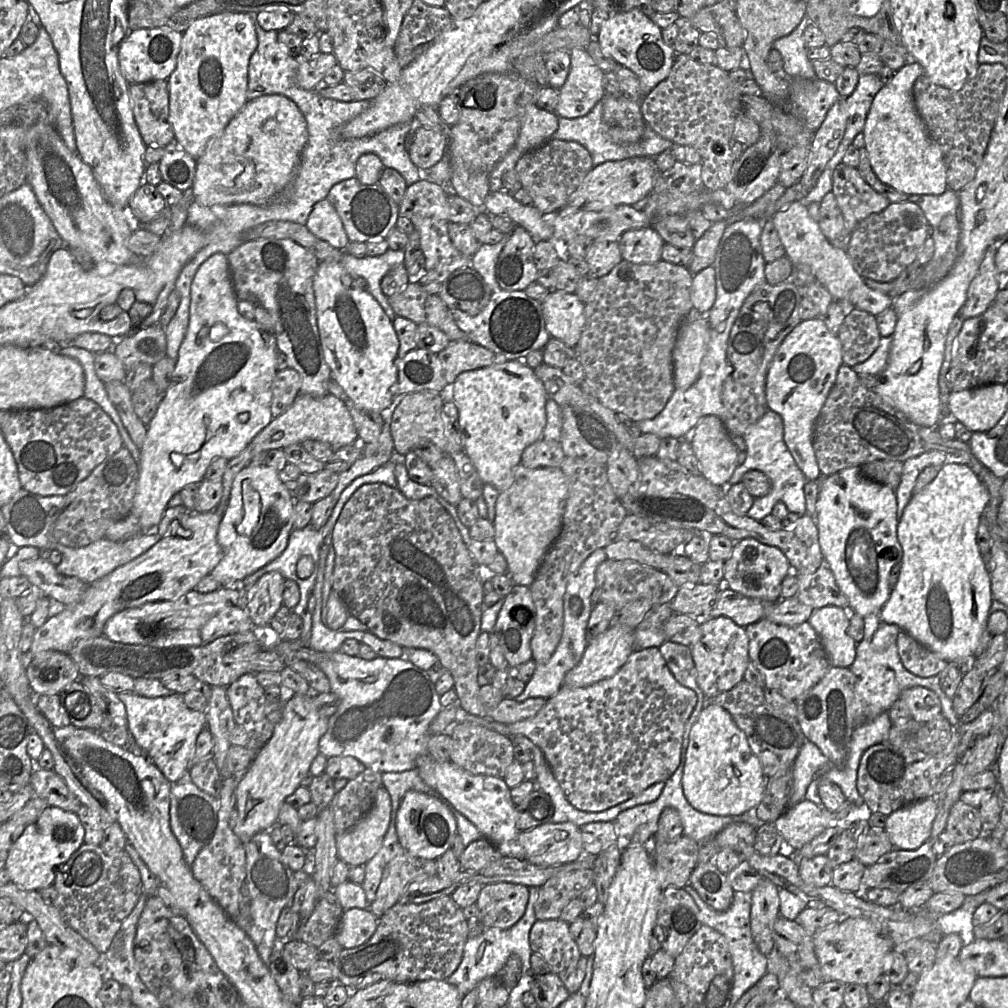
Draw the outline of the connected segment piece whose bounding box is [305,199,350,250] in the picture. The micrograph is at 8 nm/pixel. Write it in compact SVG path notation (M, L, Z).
M327 199L314 205L305 226L314 236L339 250L344 250L350 242L341 218Z

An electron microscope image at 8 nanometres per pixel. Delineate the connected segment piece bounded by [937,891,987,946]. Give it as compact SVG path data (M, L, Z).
M987 891L975 895L966 896L963 904L956 910L937 916L940 934L958 934L963 946L972 943L974 936L973 914L975 910L985 903Z

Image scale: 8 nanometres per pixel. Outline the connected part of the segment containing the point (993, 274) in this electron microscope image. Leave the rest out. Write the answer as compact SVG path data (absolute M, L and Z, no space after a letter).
M997 245L989 246L984 254L979 270L971 281L967 299L961 308L965 319L984 313L994 302L997 292L1004 287L1004 278L995 264Z

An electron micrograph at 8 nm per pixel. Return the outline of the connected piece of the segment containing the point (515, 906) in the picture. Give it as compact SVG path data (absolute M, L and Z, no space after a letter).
M499 882L483 886L476 905L477 919L484 929L508 929L524 915L529 900L529 887Z

